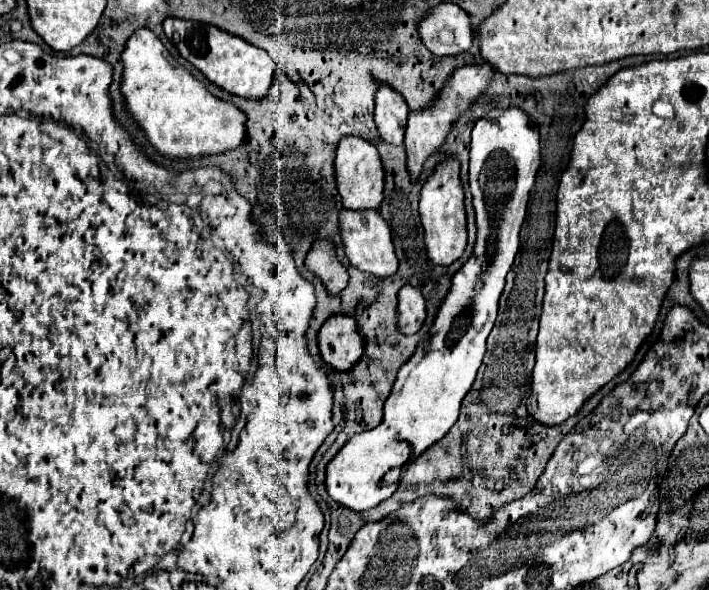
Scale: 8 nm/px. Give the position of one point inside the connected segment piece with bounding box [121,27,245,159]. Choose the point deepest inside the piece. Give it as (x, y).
(179, 116)

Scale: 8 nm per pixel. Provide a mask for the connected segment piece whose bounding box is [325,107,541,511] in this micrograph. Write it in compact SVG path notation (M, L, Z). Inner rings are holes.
M495 107L489 109L481 119L477 119L471 133L471 151L469 151L469 187L473 195L475 209L475 225L477 225L477 241L473 247L473 255L465 261L465 265L453 275L449 293L437 309L437 315L431 323L431 329L423 341L419 341L413 357L399 369L391 395L385 401L385 413L381 425L373 431L359 433L351 437L337 455L325 467L325 487L329 497L345 505L351 511L367 511L387 497L391 497L397 489L395 483L383 485L383 475L393 467L403 467L411 457L419 457L427 447L443 439L443 435L453 427L459 417L459 407L465 393L471 389L477 369L485 355L485 341L497 317L497 301L505 287L505 275L509 273L513 259L519 251L519 229L527 215L529 193L535 183L537 169L541 165L541 145L539 145L539 125L531 121L531 117L519 107Z

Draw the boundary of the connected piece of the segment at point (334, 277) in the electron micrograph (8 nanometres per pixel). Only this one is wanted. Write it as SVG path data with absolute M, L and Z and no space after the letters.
M315 241L311 251L307 253L305 267L309 273L319 277L329 295L337 295L347 285L347 271L339 263L333 245L329 241Z

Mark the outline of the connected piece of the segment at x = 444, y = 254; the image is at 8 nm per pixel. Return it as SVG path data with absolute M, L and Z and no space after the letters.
M449 159L441 163L435 173L421 187L419 199L419 215L421 225L425 229L425 247L427 259L433 265L451 265L457 261L467 245L467 229L465 229L465 205L463 205L463 187L459 181L459 163Z

